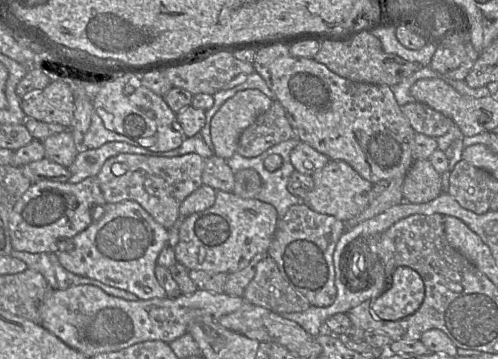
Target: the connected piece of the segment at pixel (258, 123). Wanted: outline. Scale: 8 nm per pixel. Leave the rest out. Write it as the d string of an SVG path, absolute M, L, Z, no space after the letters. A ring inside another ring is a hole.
M273 100L269 110L241 133L236 153L245 158L254 158L269 148L293 138L296 138L296 134L284 107L278 100Z

